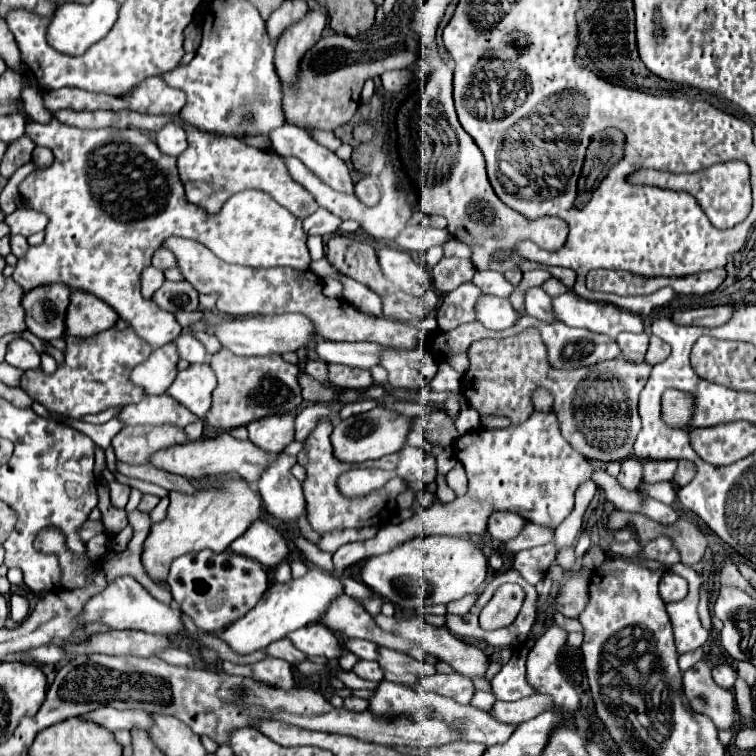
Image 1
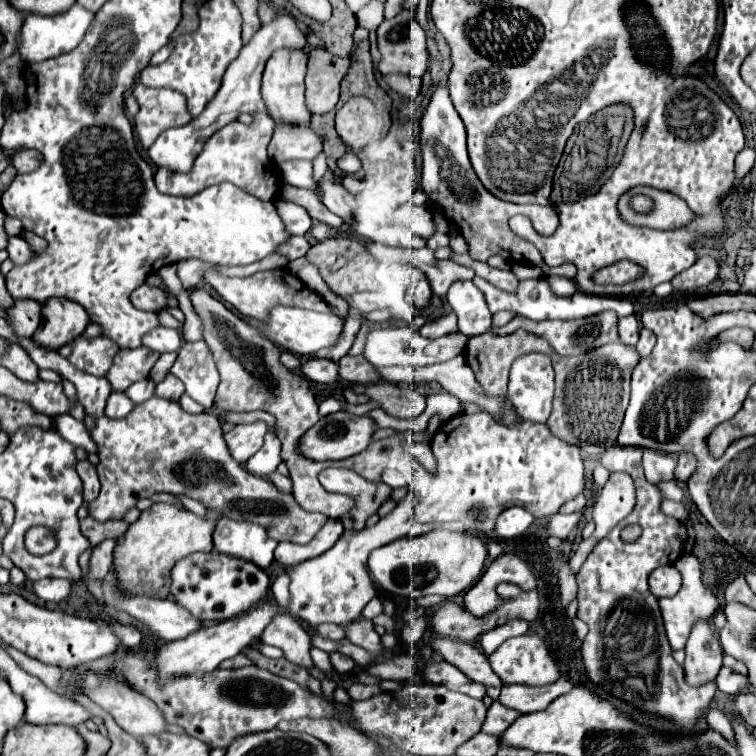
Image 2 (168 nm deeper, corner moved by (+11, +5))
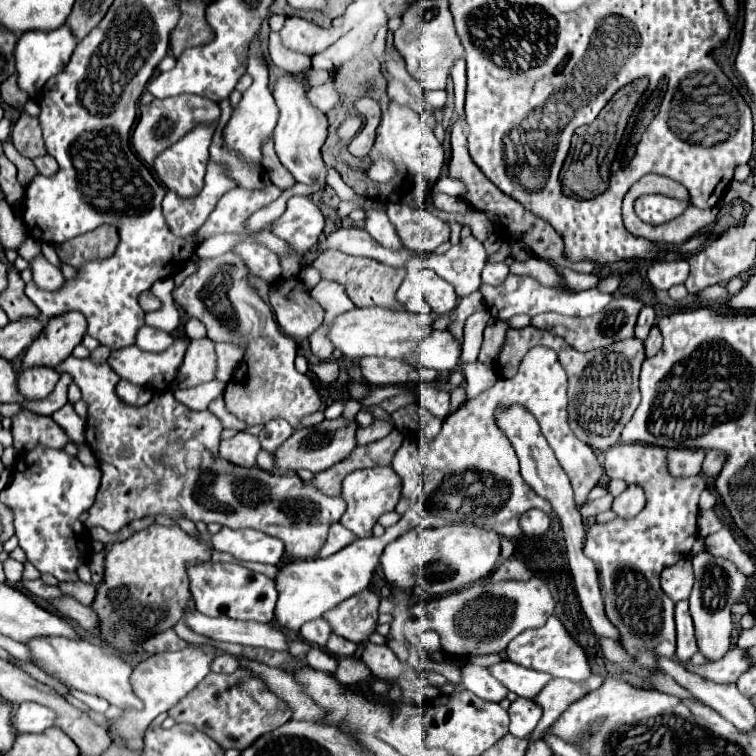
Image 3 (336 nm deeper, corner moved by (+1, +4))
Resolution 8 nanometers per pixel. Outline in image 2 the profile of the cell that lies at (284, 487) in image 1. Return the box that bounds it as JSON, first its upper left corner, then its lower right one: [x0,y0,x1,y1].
[245,432,281,478]

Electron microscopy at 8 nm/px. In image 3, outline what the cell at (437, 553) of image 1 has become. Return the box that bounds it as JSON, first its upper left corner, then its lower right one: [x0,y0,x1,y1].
[381,525,501,595]

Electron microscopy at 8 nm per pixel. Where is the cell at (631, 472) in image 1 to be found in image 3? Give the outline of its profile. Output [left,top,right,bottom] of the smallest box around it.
[611,485,645,519]

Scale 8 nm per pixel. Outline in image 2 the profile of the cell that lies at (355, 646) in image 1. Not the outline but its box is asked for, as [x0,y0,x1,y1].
[315,624,345,640]

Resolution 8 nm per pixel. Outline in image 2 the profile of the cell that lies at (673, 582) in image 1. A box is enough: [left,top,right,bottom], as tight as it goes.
[649,566,681,598]

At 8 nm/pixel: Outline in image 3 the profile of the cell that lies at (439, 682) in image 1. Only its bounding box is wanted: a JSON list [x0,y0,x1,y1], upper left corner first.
[463,665,507,703]

